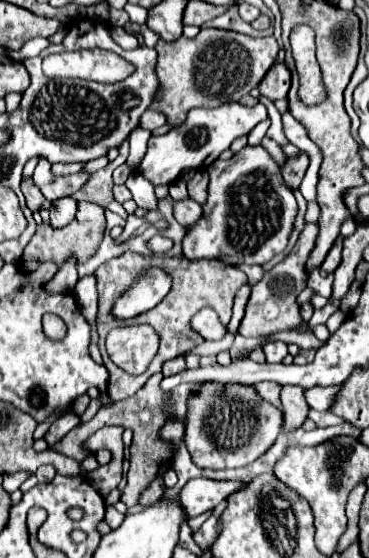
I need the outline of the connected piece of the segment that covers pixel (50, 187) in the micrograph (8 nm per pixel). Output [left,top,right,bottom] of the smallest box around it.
[33,157,89,201]

